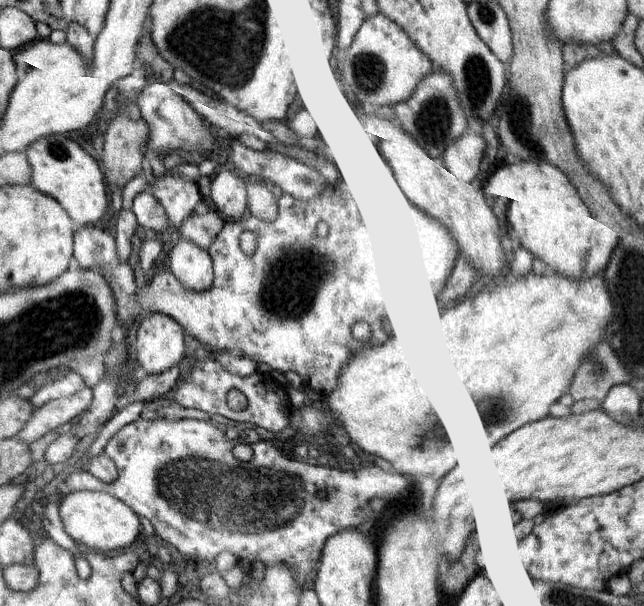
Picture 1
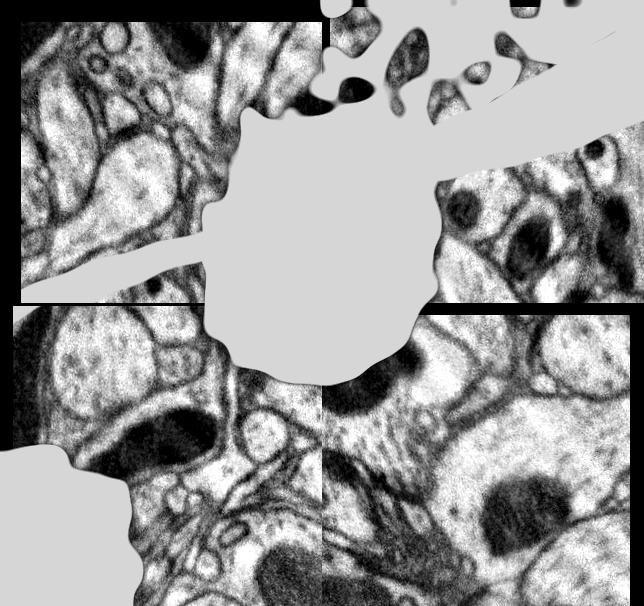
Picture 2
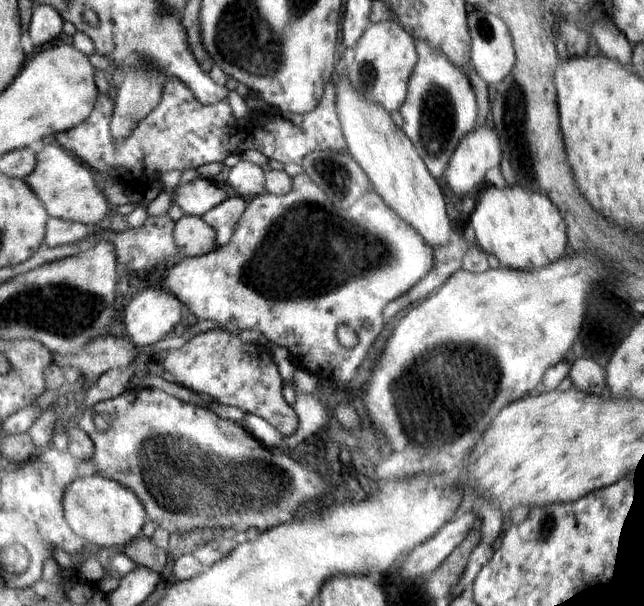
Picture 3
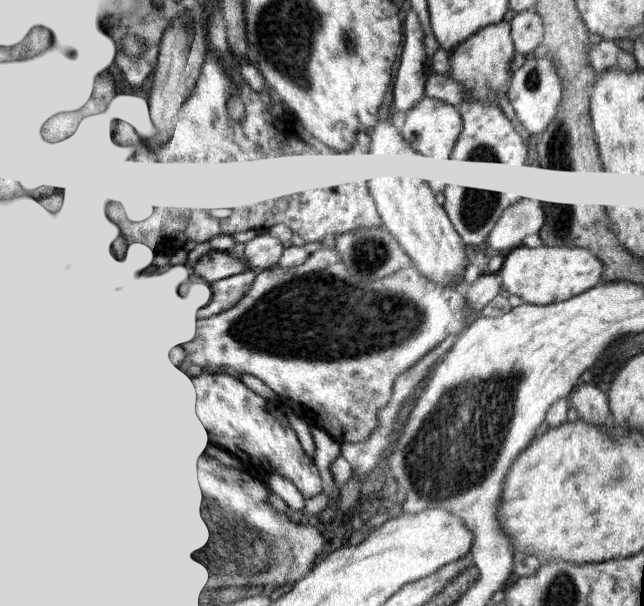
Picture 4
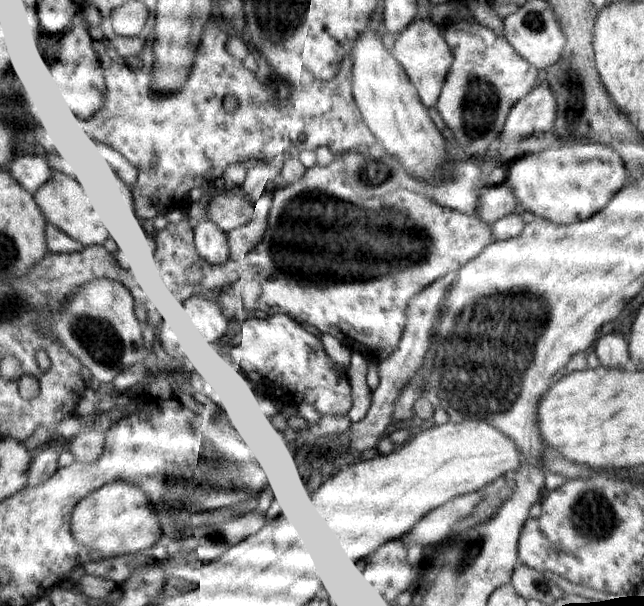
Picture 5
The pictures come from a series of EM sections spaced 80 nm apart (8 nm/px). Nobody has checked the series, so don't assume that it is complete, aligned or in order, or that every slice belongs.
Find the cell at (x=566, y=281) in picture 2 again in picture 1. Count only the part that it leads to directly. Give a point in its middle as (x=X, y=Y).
(x=462, y=164)

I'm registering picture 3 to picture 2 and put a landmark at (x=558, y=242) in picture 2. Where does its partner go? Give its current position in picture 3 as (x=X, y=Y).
(x=459, y=129)

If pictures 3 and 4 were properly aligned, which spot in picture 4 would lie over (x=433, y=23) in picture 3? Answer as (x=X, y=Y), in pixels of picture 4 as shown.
(x=482, y=92)

